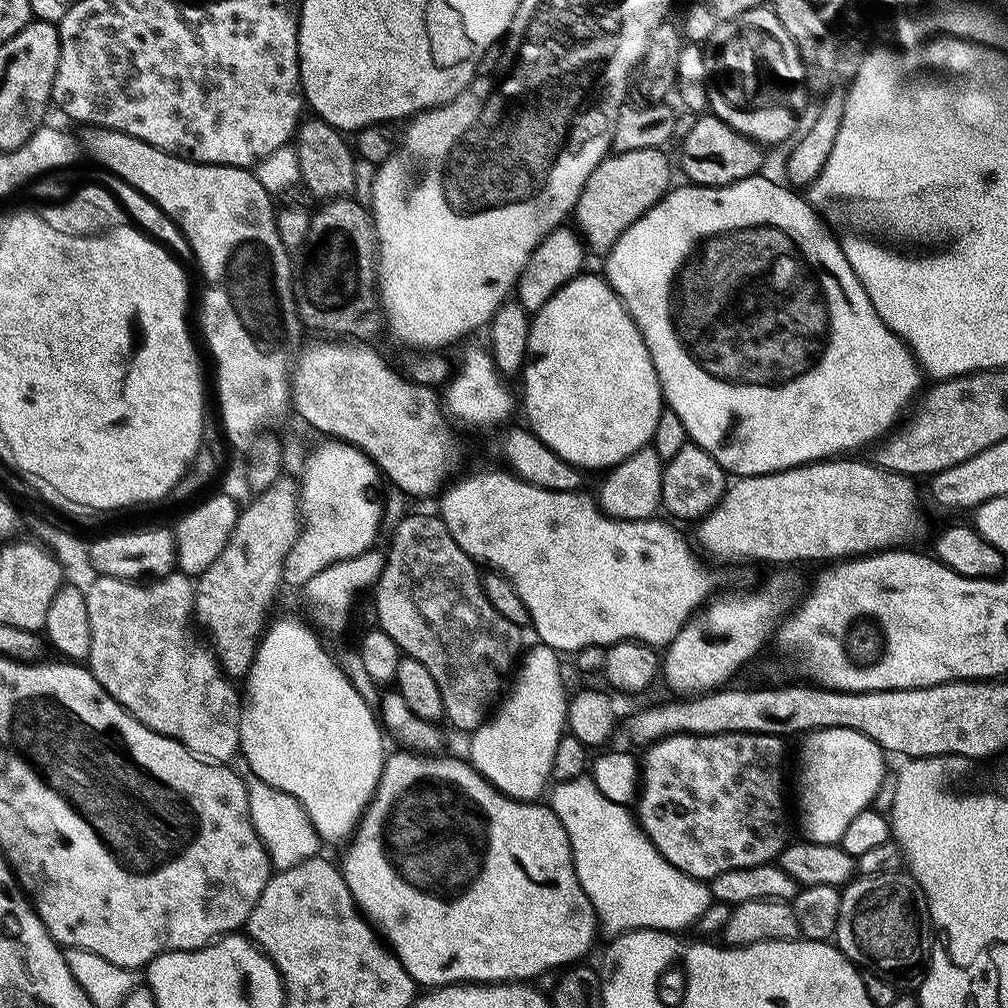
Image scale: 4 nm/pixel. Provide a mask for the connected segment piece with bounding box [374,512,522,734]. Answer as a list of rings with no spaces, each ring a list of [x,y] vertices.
[[[416,512],[413,516],[405,514],[395,521],[393,528],[396,529],[392,532],[392,545],[386,548],[385,568],[374,587],[375,623],[394,638],[403,655],[422,662],[422,666],[430,670],[430,678],[438,682],[442,694],[447,723],[452,723],[460,732],[471,734],[488,719],[521,659],[521,625],[510,622],[510,618],[502,618],[502,614],[490,606],[477,561],[470,559],[466,550],[454,542],[439,515],[432,513],[431,516],[428,512]]]

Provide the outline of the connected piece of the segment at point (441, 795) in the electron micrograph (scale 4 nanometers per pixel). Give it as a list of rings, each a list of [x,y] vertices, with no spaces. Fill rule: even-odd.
[[[396,750],[384,762],[384,769],[376,787],[376,793],[368,803],[368,809],[360,817],[356,831],[347,841],[342,871],[344,881],[354,898],[357,908],[373,929],[386,941],[402,962],[406,974],[418,986],[425,989],[443,988],[445,984],[507,984],[532,982],[535,976],[556,968],[559,964],[572,966],[592,948],[598,939],[597,913],[590,898],[583,892],[572,861],[571,844],[566,830],[544,802],[515,800],[502,794],[482,773],[477,772],[467,759],[455,760],[445,754],[421,754]]]

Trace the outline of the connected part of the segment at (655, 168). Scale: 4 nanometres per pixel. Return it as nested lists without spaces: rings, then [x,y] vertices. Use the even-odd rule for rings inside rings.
[[[647,147],[645,150],[632,150],[617,152],[606,156],[602,163],[594,168],[594,171],[586,178],[586,186],[579,194],[576,207],[573,208],[573,217],[577,218],[577,229],[587,244],[587,247],[606,254],[612,248],[614,242],[628,229],[634,222],[646,213],[671,189],[670,182],[670,162],[661,148]]]

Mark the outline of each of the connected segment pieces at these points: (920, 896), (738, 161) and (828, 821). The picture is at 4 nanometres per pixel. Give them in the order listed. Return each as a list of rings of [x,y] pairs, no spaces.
[[[901,870],[883,872],[880,876],[860,876],[844,885],[840,898],[834,943],[857,968],[873,972],[875,976],[881,976],[889,982],[915,981],[925,971],[934,940],[930,935],[928,900],[911,874]]]
[[[700,114],[688,128],[680,144],[680,168],[685,181],[702,188],[730,186],[742,178],[750,178],[761,171],[765,149],[749,136],[743,136],[731,128],[722,118],[711,114]]]
[[[820,728],[803,737],[800,761],[796,764],[796,800],[800,803],[800,816],[804,819],[807,839],[819,844],[839,844],[842,833],[850,821],[873,803],[872,799],[884,784],[884,760],[886,753],[866,734],[845,728]]]

